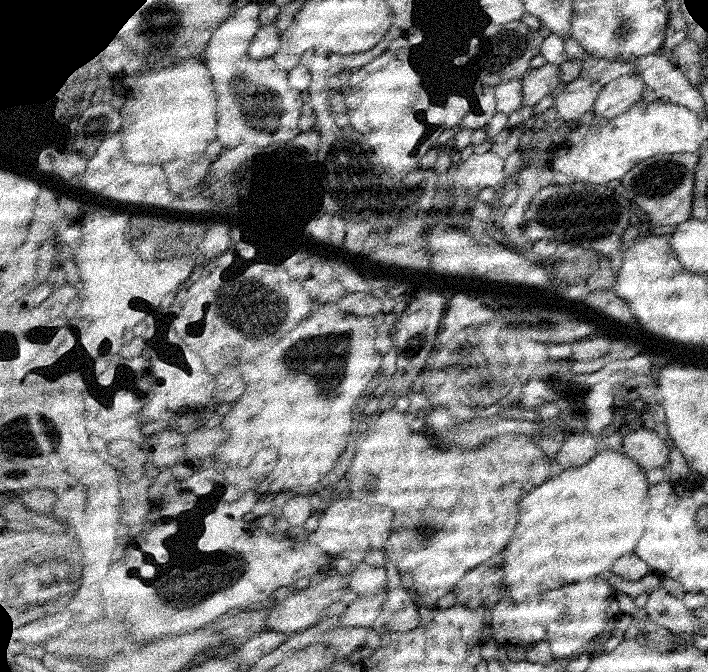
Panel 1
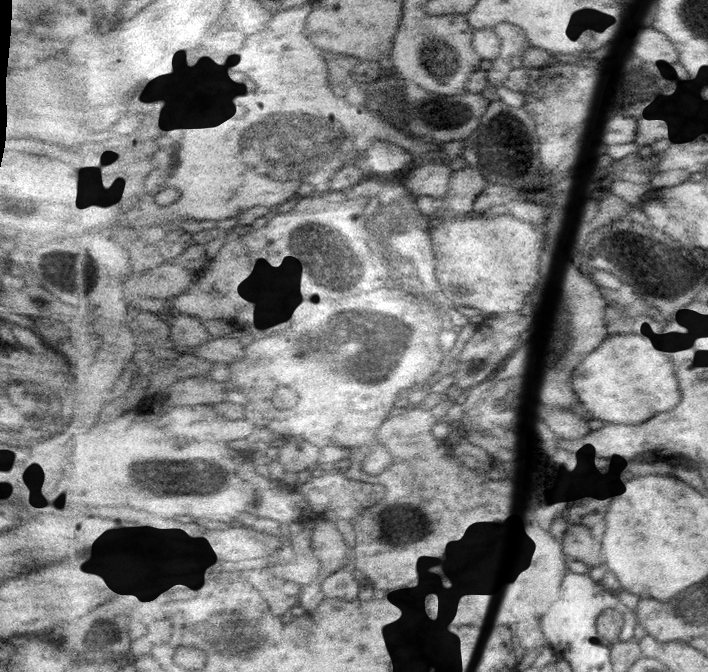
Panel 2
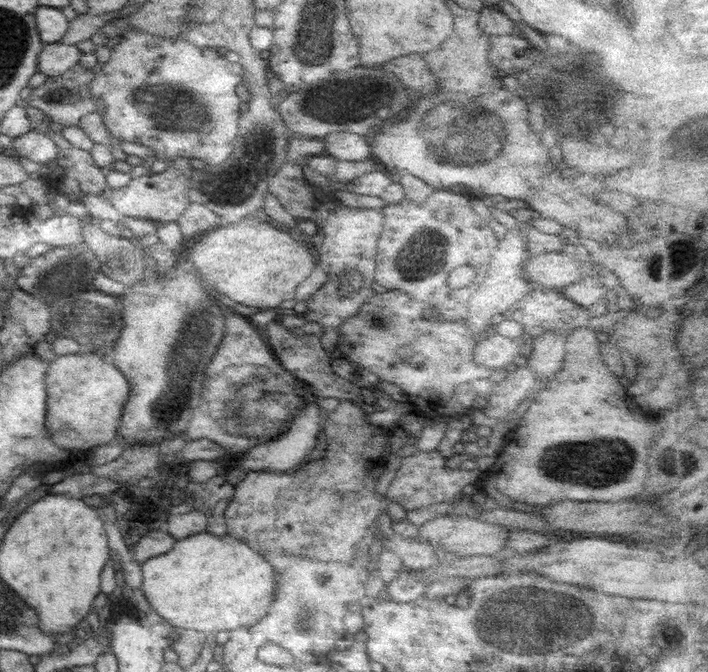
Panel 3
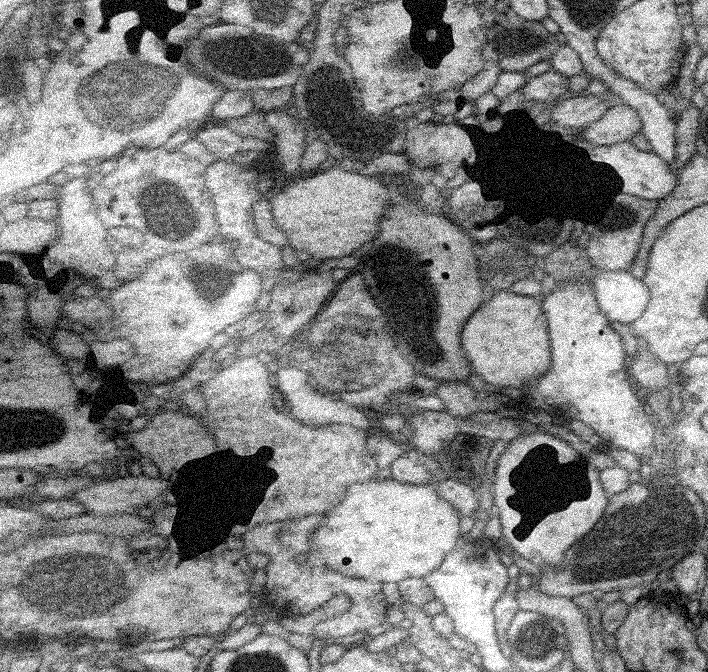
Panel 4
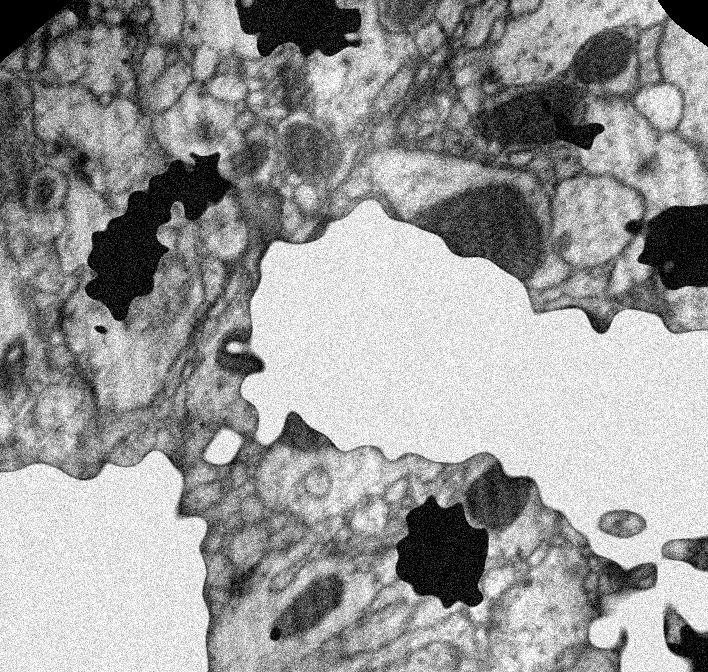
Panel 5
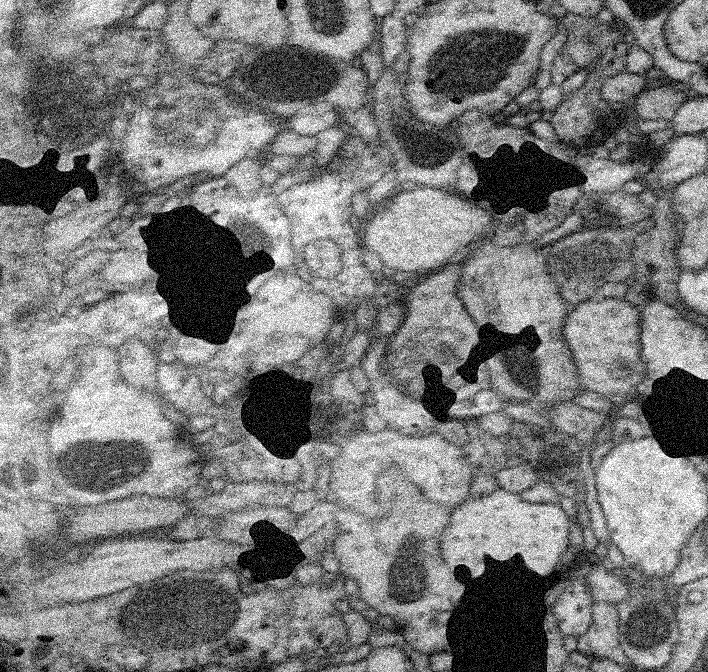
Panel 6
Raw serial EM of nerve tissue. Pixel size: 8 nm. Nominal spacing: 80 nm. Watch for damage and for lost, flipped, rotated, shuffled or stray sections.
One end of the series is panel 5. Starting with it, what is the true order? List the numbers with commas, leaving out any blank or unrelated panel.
5, 2, 1, 4, 3, 6

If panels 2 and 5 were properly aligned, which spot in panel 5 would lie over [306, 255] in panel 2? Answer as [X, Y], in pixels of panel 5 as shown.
[242, 363]

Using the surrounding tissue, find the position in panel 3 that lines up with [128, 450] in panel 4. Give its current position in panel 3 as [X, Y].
[473, 488]

